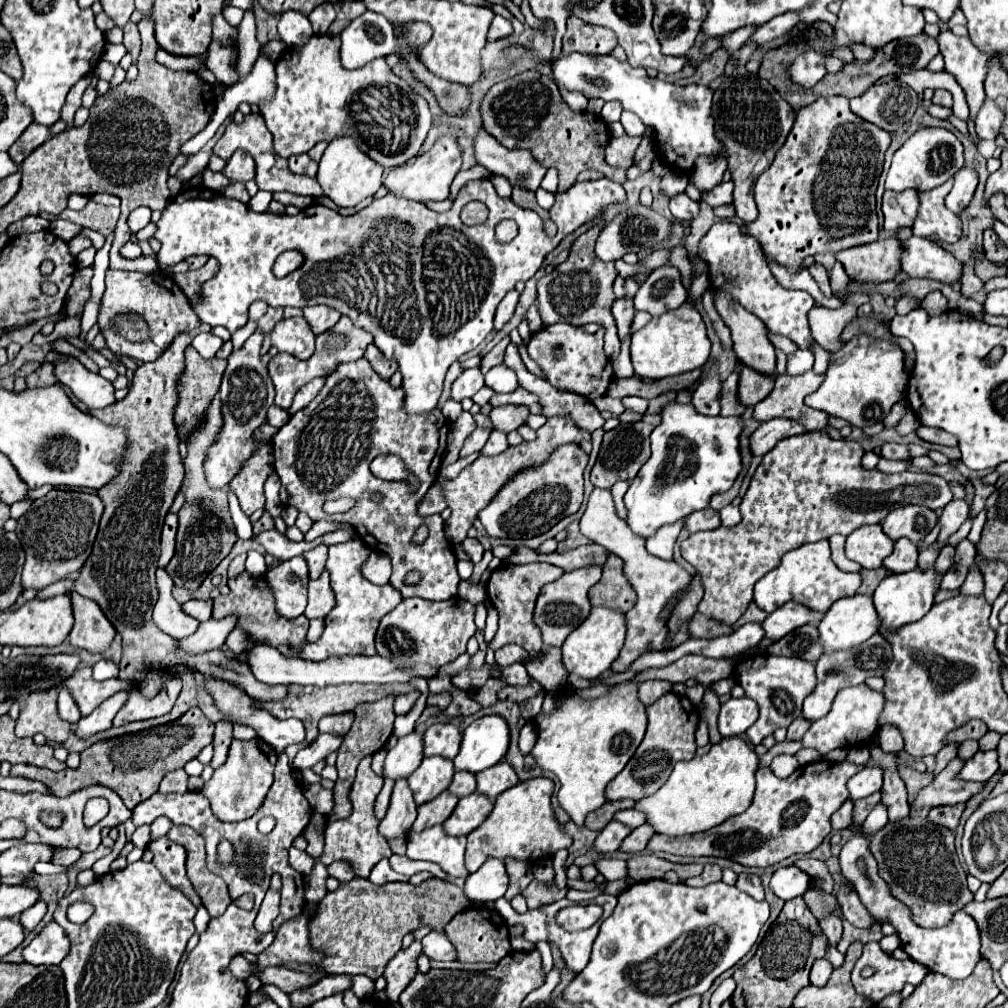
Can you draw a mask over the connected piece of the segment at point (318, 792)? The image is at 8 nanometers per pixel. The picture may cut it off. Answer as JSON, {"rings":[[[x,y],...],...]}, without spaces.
{"rings":[[[320,783],[308,785],[308,787],[304,789],[304,795],[306,795],[306,799],[308,799],[308,803],[310,803],[310,807],[312,807],[314,811],[320,811],[320,813],[324,813],[324,815],[330,815],[330,813],[332,813],[332,805],[334,805],[332,791],[324,789]]]}

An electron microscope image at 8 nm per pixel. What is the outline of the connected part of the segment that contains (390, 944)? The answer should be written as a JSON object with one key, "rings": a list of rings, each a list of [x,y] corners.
{"rings":[[[430,877],[418,887],[412,883],[386,883],[374,885],[368,879],[352,879],[342,883],[336,891],[328,893],[320,905],[318,913],[310,919],[310,939],[316,949],[326,953],[326,959],[316,965],[319,973],[308,974],[285,967],[268,967],[260,973],[262,983],[272,983],[286,993],[308,987],[320,977],[330,975],[368,975],[376,979],[384,973],[386,963],[400,951],[402,937],[422,925],[432,925],[434,931],[444,931],[446,923],[468,907],[470,901],[464,897],[464,891],[450,881]]]}

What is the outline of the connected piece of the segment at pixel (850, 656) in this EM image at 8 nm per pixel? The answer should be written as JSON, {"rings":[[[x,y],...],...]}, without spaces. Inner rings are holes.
{"rings":[[[876,633],[872,635],[872,639],[868,639],[868,643],[862,643],[860,647],[854,647],[850,651],[836,651],[836,653],[822,653],[818,663],[816,663],[816,687],[812,691],[812,695],[808,695],[804,699],[804,707],[802,707],[802,717],[808,721],[816,721],[820,717],[824,717],[830,711],[832,699],[836,697],[836,693],[844,687],[852,687],[852,685],[860,685],[870,677],[882,677],[884,671],[888,669],[892,661],[892,645],[888,645],[888,639],[884,639],[884,635]]]}

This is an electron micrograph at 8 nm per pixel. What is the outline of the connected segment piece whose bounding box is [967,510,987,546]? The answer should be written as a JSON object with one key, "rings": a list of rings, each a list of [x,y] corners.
{"rings":[[[982,510],[978,515],[976,515],[976,519],[974,519],[970,533],[968,535],[968,539],[974,543],[976,546],[981,537],[981,531],[986,522],[987,514],[986,510]]]}

